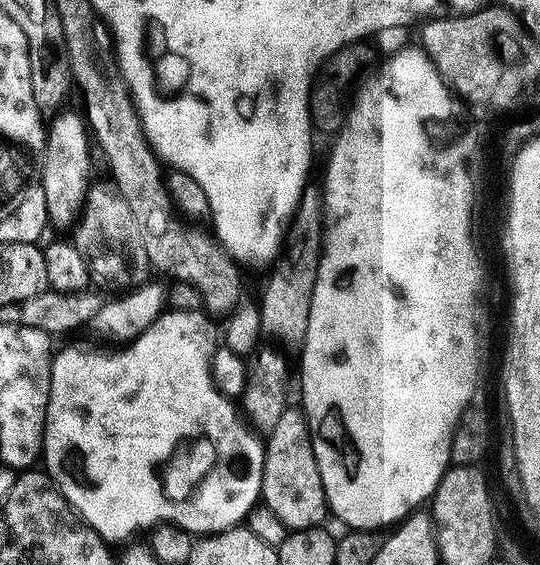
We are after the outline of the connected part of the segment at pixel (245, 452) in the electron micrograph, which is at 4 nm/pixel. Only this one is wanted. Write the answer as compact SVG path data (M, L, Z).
M166 310L156 320L144 325L122 352L108 352L105 348L58 347L53 353L45 432L41 435L43 464L45 460L45 468L49 471L50 478L57 483L58 490L70 504L66 505L107 542L125 539L128 541L133 538L128 536L133 536L144 528L152 530L158 524L174 524L191 534L226 532L228 528L238 527L248 517L254 504L261 500L265 446L262 437L250 427L246 417L239 411L238 405L224 392L220 392L213 381L213 351L219 346L219 332L218 329L217 332L213 329L211 321L213 320L204 311Z

